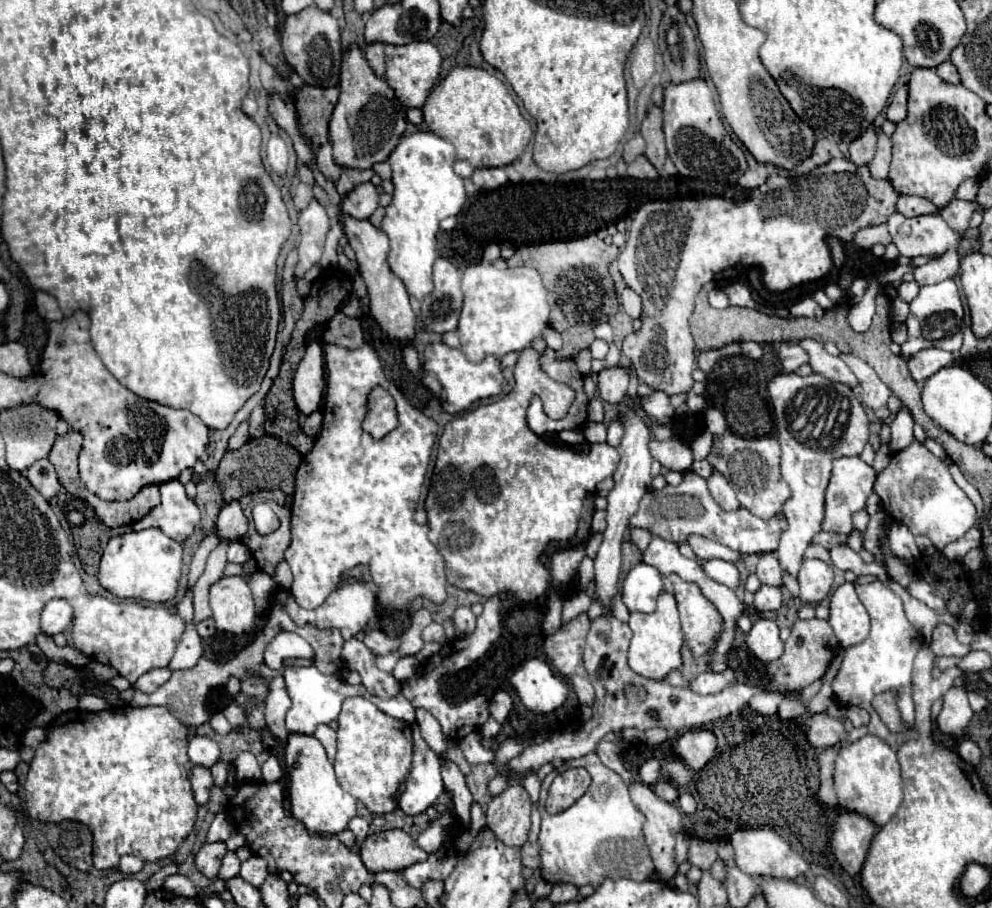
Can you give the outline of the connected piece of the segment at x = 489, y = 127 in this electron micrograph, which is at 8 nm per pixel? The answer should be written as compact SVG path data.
M455 66L439 84L435 84L421 110L425 126L451 142L457 148L457 158L467 160L473 168L511 164L521 156L533 134L507 86L489 72L473 66Z

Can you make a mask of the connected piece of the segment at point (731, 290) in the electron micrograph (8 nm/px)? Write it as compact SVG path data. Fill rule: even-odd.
M739 282L737 284L729 284L723 290L729 296L729 302L733 306L751 306L751 308L757 308L757 302L753 300L753 296L751 296L751 292L749 292L749 288L745 284L739 284Z

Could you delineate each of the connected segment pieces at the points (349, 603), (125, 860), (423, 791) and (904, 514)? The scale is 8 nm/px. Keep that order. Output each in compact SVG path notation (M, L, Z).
M355 582L355 584L343 584L341 588L337 588L335 592L329 594L329 598L315 610L305 610L301 606L295 608L295 614L299 614L301 620L295 620L291 616L291 620L299 626L303 624L315 624L319 630L339 630L343 640L349 640L353 634L357 634L359 630L363 630L367 626L367 622L375 616L375 592L371 590L369 584L363 582Z
M123 856L119 862L119 870L123 874L137 874L141 868L143 868L143 862L135 856Z
M411 724L411 730L415 740L413 768L407 780L407 788L401 794L399 808L409 816L417 816L439 802L441 794L445 792L445 786L441 778L443 758L429 748L429 744L419 734L417 724Z
M917 440L891 454L889 466L877 474L875 494L895 522L905 524L915 536L927 536L939 550L963 538L965 532L975 526L975 504L953 482L947 466L943 466L943 462Z

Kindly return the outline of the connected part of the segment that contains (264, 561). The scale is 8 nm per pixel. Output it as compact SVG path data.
M273 502L273 510L279 516L281 526L279 526L279 530L273 532L273 538L271 538L271 536L259 536L253 530L253 526L251 526L251 508L253 508L251 504L245 508L245 516L249 518L249 532L241 538L241 542L251 550L253 558L257 562L257 568L263 570L263 572L267 572L267 574L273 574L277 562L283 560L283 552L291 544L291 532L289 532L291 510L283 508L283 506L277 506Z

